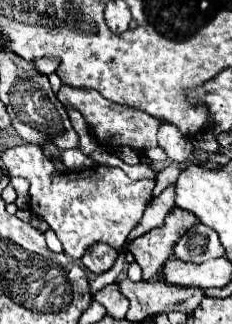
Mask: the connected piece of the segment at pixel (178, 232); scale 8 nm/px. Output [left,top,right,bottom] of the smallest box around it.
[130,208,198,282]

